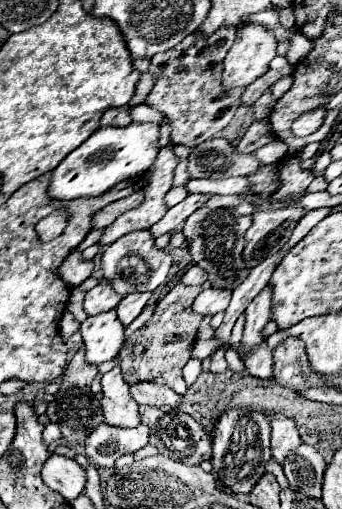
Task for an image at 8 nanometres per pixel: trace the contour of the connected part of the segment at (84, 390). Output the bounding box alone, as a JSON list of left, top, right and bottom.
[47,350,105,446]

